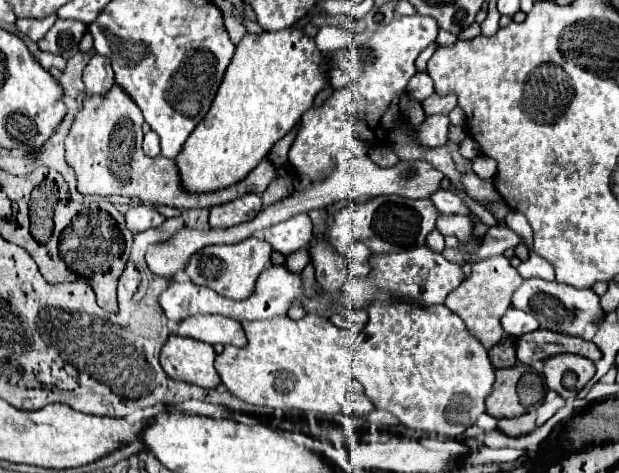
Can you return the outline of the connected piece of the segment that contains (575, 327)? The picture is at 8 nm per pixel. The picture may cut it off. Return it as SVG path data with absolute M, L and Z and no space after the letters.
M530 278L520 284L520 288L512 294L512 308L534 314L542 330L552 330L552 332L580 336L580 338L590 330L594 330L594 326L598 324L598 318L602 318L598 296L590 288L578 290L572 286L562 286L558 282L548 282L540 278Z

